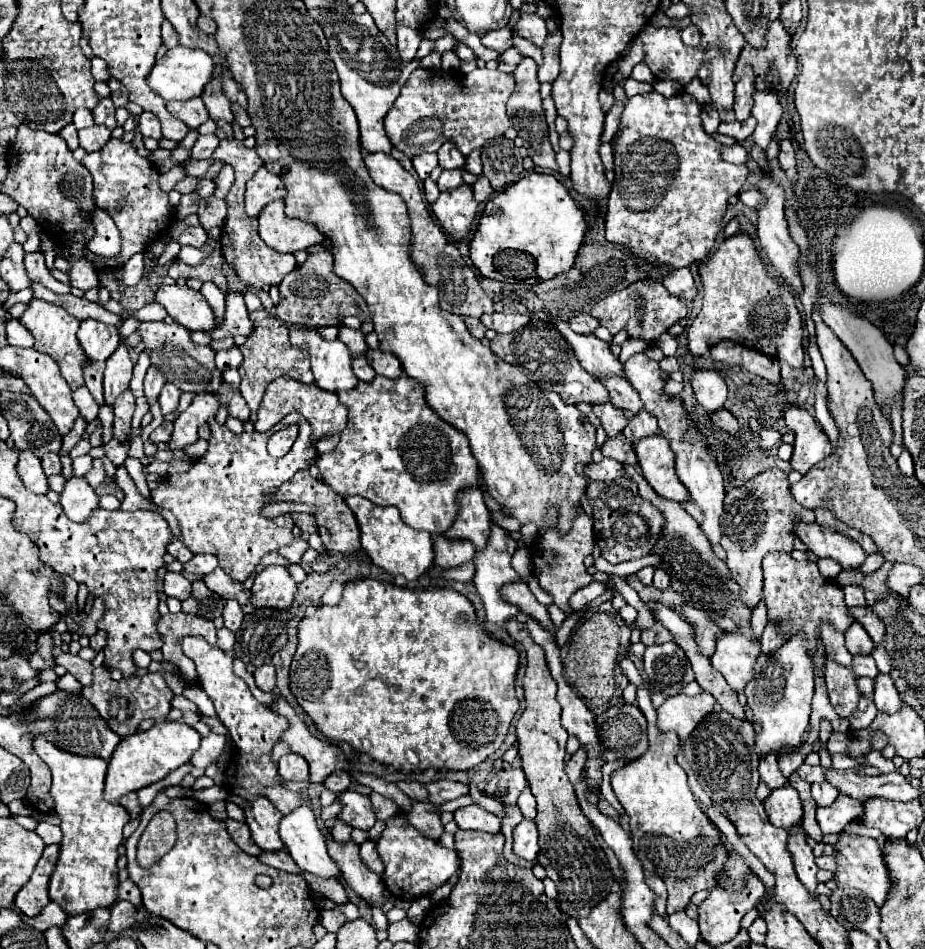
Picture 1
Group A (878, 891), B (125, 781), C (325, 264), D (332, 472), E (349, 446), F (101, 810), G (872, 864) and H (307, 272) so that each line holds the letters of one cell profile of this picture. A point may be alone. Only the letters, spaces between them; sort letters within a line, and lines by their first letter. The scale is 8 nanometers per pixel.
A G
B
C H
D E
F

